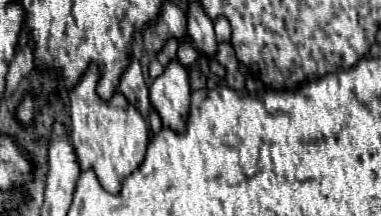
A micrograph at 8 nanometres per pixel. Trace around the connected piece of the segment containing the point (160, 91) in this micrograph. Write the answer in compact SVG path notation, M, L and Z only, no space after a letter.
M172 60L164 74L150 86L150 102L162 118L162 126L178 134L186 130L188 110L190 110L190 84L184 66Z

